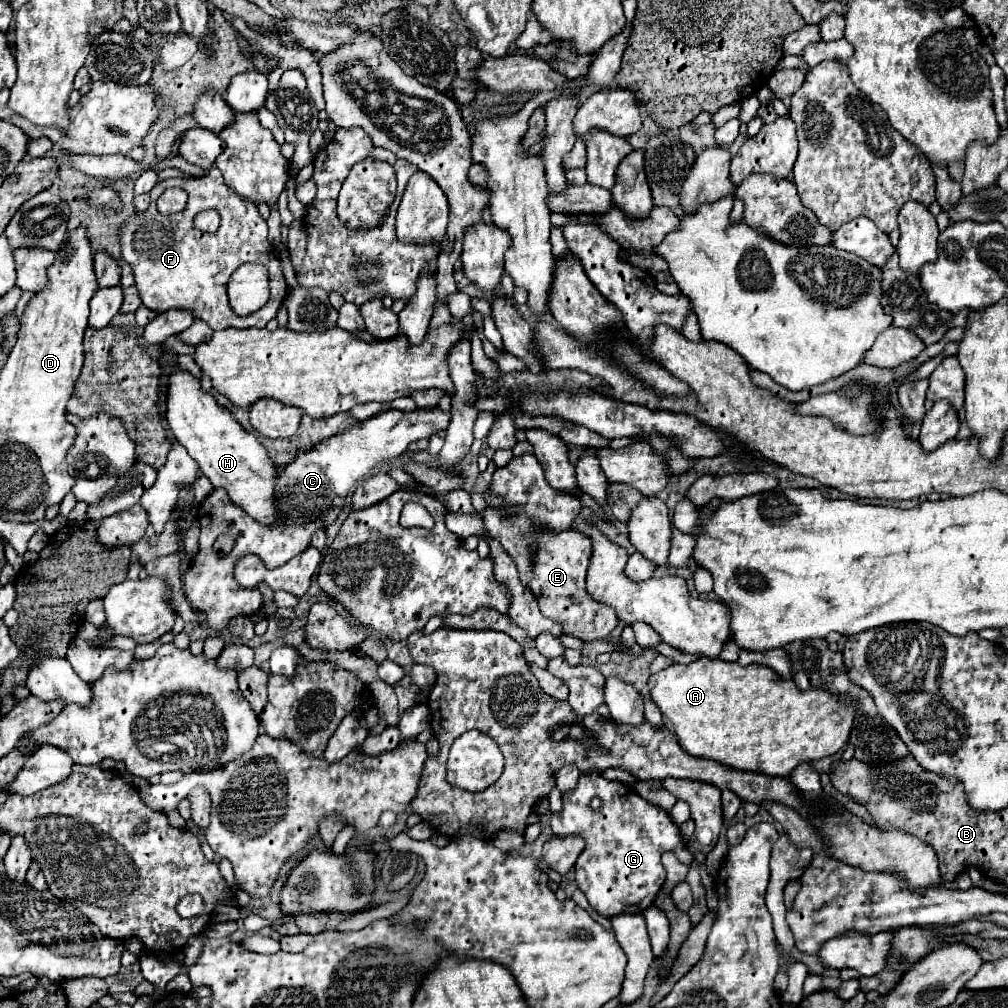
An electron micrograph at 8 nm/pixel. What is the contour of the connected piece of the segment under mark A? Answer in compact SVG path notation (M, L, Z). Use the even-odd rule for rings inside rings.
M701 657L693 663L687 663L687 665L671 665L655 675L651 675L649 679L649 687L651 687L651 697L655 701L655 705L661 709L661 713L671 721L673 725L673 731L675 735L679 737L679 743L681 747L693 755L693 757L705 757L705 759L713 759L713 761L719 761L723 765L729 765L733 769L739 769L739 771L755 771L755 773L763 773L763 775L773 775L773 777L787 777L799 763L807 763L807 761L817 761L817 759L823 759L823 757L829 757L829 755L835 755L837 751L843 749L843 745L849 741L849 735L851 735L851 727L853 727L853 717L857 713L857 703L843 703L841 697L837 695L829 695L825 693L825 689L807 689L807 691L801 691L797 689L797 685L793 683L793 679L779 679L777 673L765 665L747 665L747 667L741 667L737 663L725 663L721 659L709 659L709 657Z

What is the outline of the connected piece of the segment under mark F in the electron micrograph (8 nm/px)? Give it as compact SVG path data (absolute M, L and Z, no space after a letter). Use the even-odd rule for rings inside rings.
M213 167L211 173L205 177L165 179L157 183L151 189L149 209L137 213L135 217L129 217L129 221L119 227L119 243L123 261L133 267L135 285L139 287L145 307L157 313L169 309L189 309L197 315L197 319L209 323L215 331L227 327L265 327L267 321L275 317L287 295L285 277L281 273L277 255L267 239L267 221L259 215L257 205L251 205L251 201L239 197L233 189L225 185L223 175L217 167ZM169 187L185 189L189 193L189 201L183 211L161 215L155 201ZM205 209L215 209L221 215L221 227L213 235L197 231L193 227L195 215ZM243 263L263 263L265 267L269 267L271 281L271 299L265 307L249 317L237 317L227 299L227 281L233 271Z

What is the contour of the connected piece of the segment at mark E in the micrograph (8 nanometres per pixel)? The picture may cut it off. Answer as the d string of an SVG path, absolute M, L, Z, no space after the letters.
M539 529L529 545L533 547L533 577L529 587L539 601L541 613L553 621L559 621L569 635L583 641L607 639L619 625L619 619L611 607L593 601L585 589L585 575L591 559L589 537L575 529L563 531L559 535L551 533L549 529Z

